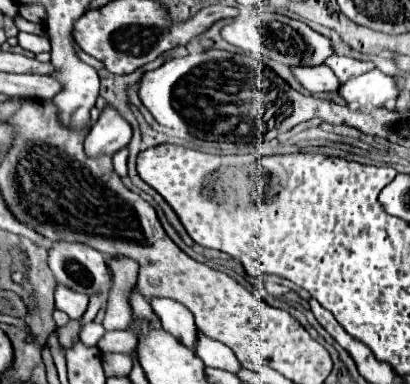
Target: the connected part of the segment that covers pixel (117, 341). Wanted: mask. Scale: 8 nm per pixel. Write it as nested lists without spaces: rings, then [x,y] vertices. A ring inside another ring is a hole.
[[[130,330],[106,332],[106,334],[98,340],[98,348],[100,348],[102,352],[134,354],[134,348],[136,348],[136,336],[132,336]]]

